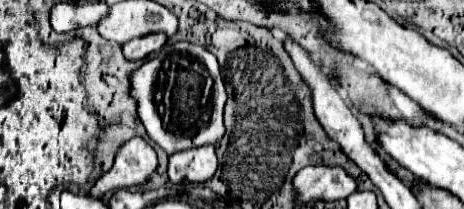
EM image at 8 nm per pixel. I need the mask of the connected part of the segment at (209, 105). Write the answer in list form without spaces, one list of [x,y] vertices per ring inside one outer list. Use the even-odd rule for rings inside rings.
[[[191,42],[165,44],[151,60],[143,62],[137,70],[129,74],[129,96],[137,104],[137,116],[145,126],[149,138],[157,146],[161,146],[167,154],[205,146],[205,144],[215,144],[225,134],[225,126],[223,126],[223,108],[227,102],[225,82],[217,58],[205,46]]]

